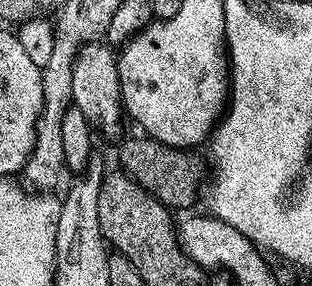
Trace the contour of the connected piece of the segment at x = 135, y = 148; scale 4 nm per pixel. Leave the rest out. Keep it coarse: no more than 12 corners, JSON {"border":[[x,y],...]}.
{"border":[[126,139],[121,174],[171,209],[198,199],[208,171],[186,149]]}

